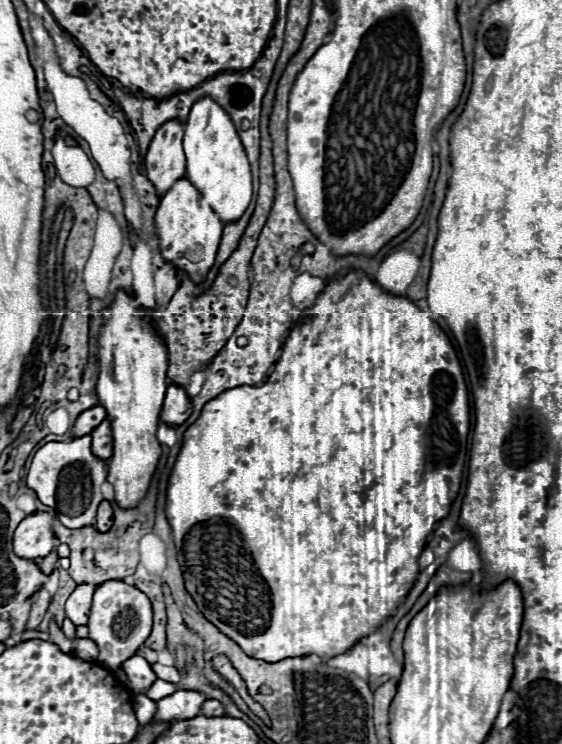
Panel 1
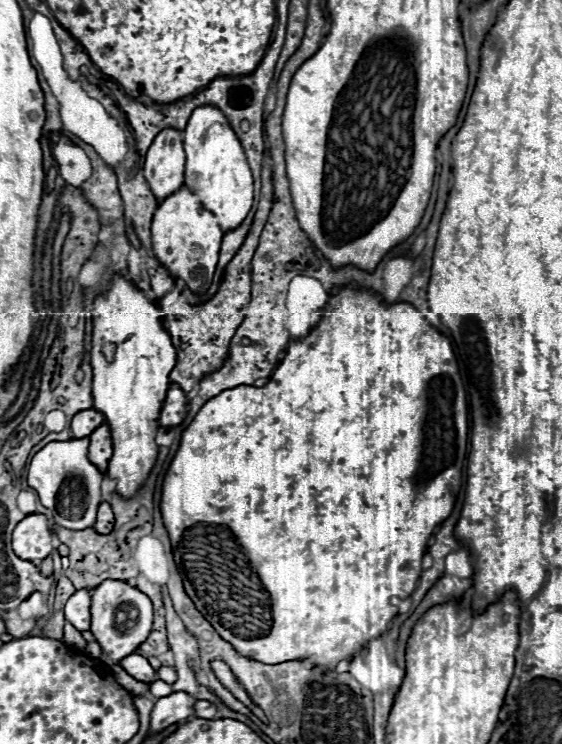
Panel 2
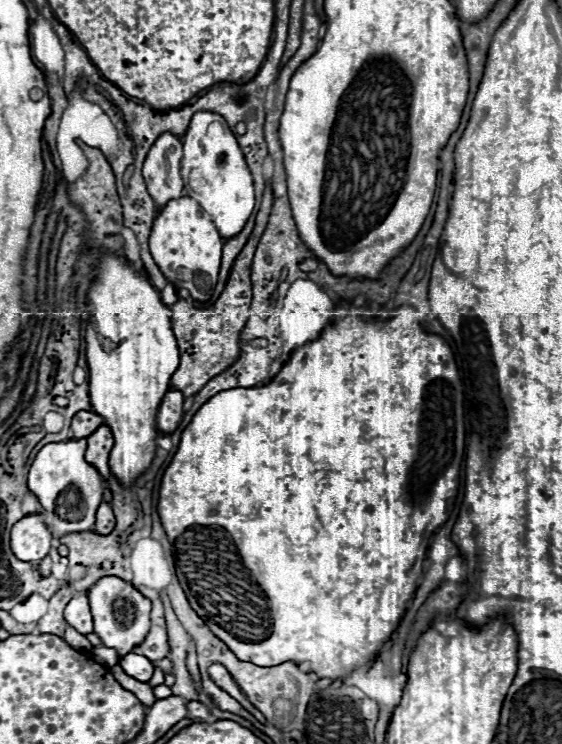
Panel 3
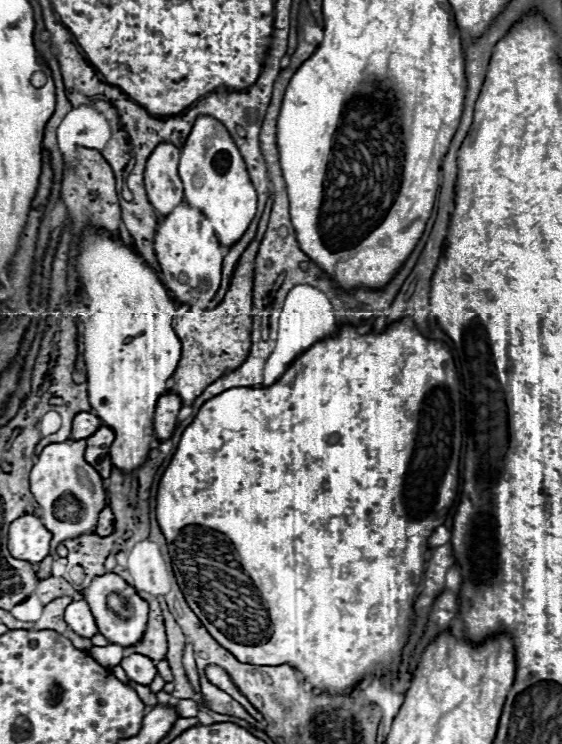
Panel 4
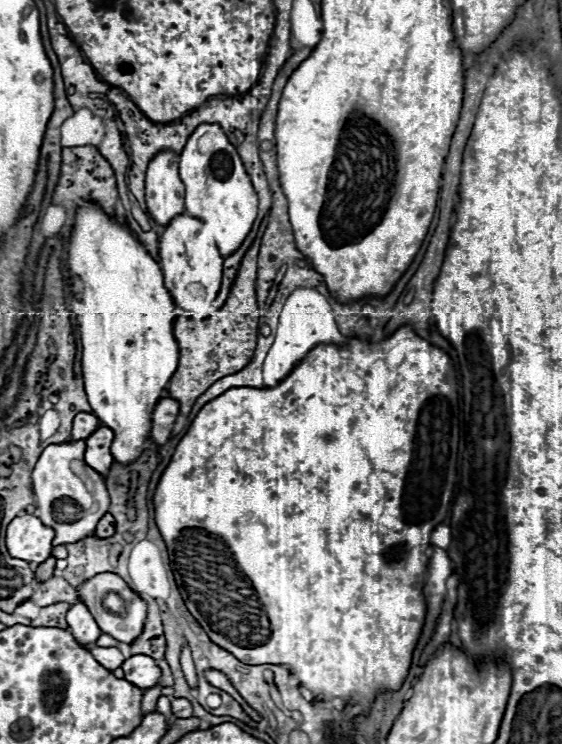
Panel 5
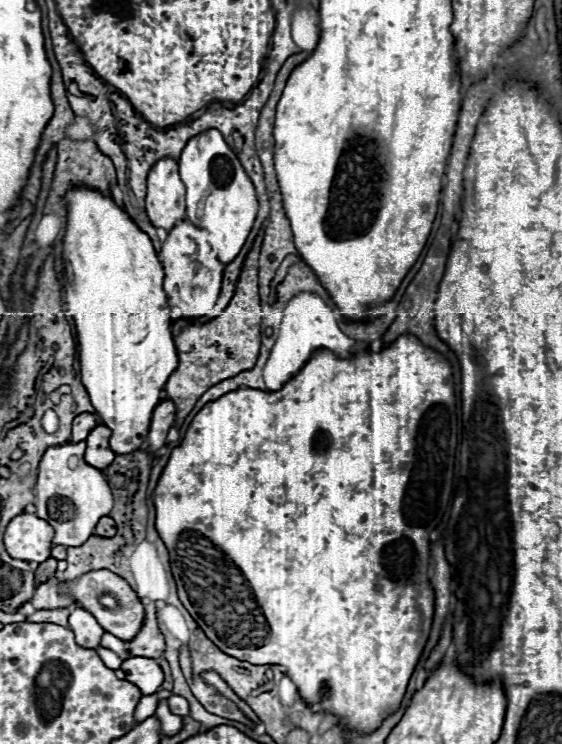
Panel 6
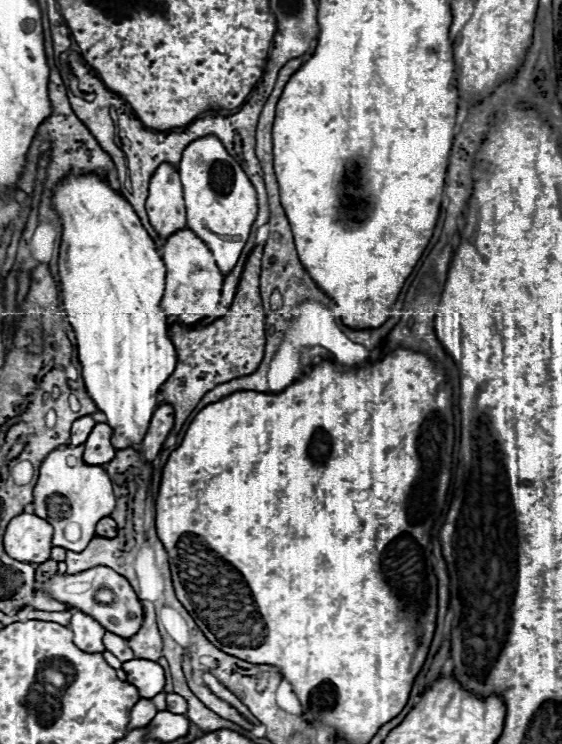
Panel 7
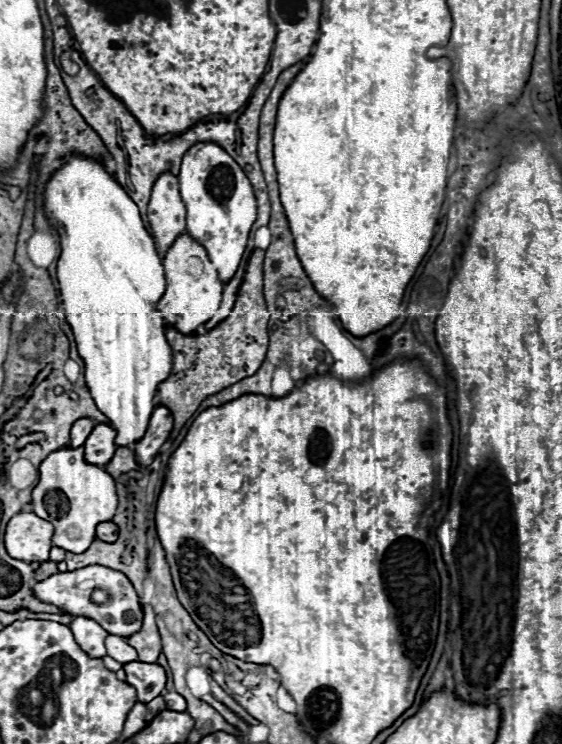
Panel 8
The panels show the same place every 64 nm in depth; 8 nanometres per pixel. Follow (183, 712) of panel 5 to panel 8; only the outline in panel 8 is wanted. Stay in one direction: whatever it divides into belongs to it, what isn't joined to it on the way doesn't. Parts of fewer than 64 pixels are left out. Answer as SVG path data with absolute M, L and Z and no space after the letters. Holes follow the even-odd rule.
M164 692L164 700L166 700L168 710L174 710L174 712L186 710L186 700L182 696L178 696L176 692Z

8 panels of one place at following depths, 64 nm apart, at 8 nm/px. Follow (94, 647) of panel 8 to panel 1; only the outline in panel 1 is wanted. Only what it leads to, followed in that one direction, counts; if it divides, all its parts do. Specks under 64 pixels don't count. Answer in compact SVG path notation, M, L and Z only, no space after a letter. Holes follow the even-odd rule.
M78 584L76 590L70 594L70 598L66 600L66 616L76 626L88 624L88 612L92 606L94 590L96 590L96 586L92 586L92 584Z

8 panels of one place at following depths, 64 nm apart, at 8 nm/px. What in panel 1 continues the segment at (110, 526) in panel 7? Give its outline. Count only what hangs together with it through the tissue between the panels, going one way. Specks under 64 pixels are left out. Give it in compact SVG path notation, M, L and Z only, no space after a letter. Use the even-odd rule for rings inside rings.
M104 500L98 508L98 518L96 518L96 524L94 524L100 532L108 532L110 526L112 526L112 508L110 508L110 502Z

